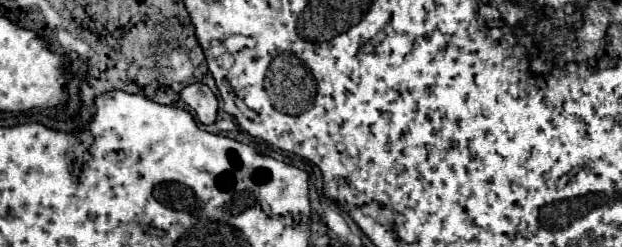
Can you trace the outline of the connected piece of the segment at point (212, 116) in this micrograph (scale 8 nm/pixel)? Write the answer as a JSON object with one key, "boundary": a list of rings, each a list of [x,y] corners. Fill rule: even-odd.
{"boundary":[[[191,84],[181,92],[181,98],[185,104],[189,104],[195,112],[201,124],[213,124],[217,120],[217,96],[211,92],[205,84]]]}

